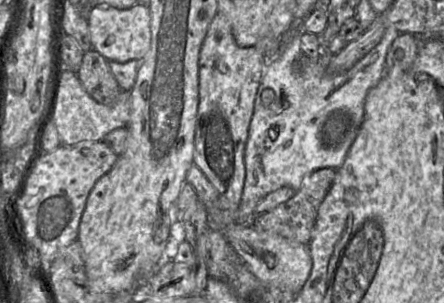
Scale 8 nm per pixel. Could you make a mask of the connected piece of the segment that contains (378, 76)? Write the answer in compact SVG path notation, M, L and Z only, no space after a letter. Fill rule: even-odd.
M388 27L380 43L351 69L332 73L330 63L334 55L326 49L320 50L315 57L300 55L300 35L303 32L301 29L282 54L275 60L267 60L263 67L244 154L245 183L241 202L249 207L251 220L258 215L255 214L257 204L269 193L281 187L297 191L310 173L322 168L336 170L343 165L363 122L366 96L386 74L388 50L400 34L394 27Z

